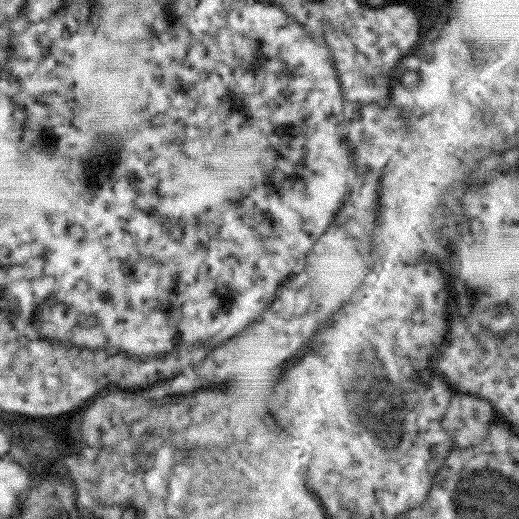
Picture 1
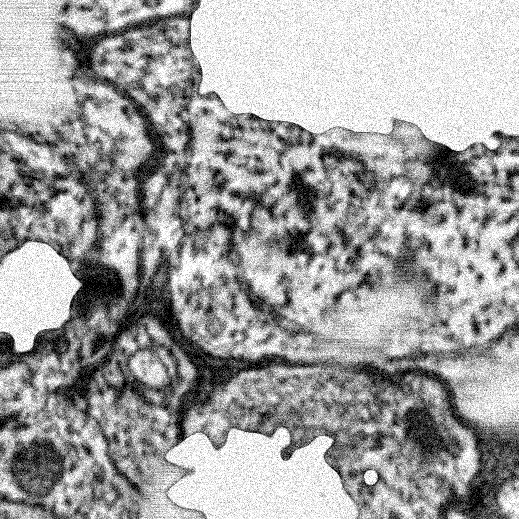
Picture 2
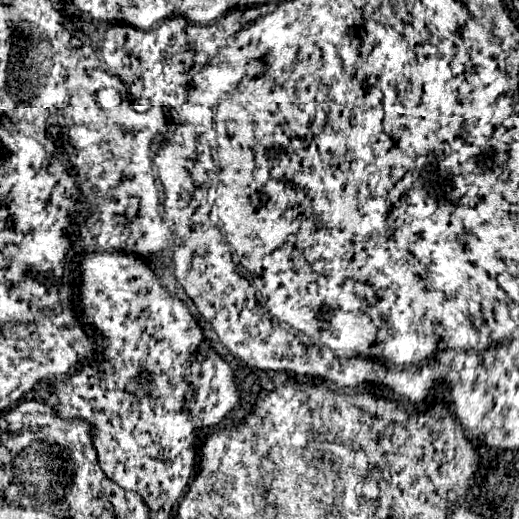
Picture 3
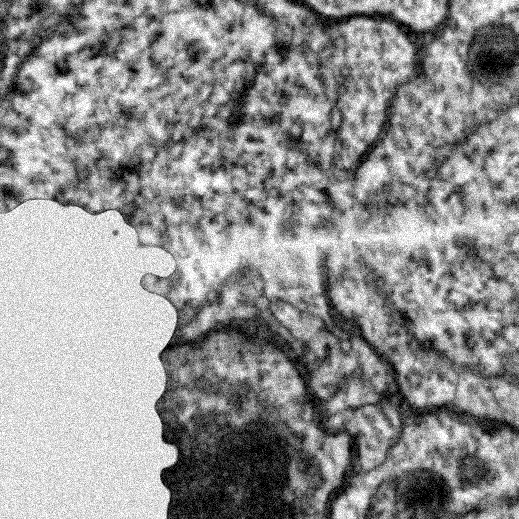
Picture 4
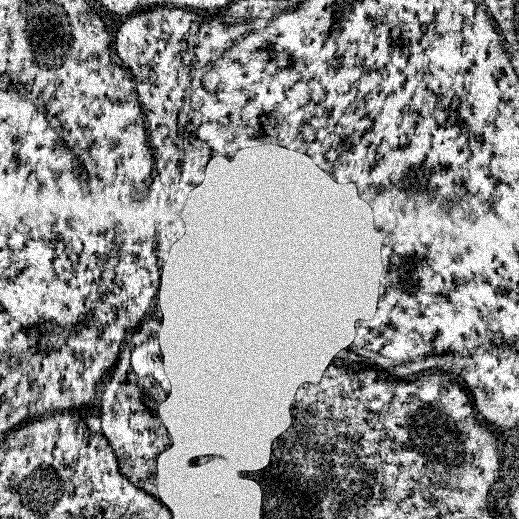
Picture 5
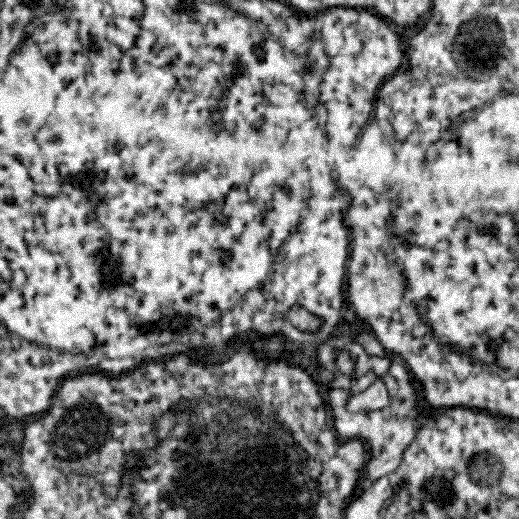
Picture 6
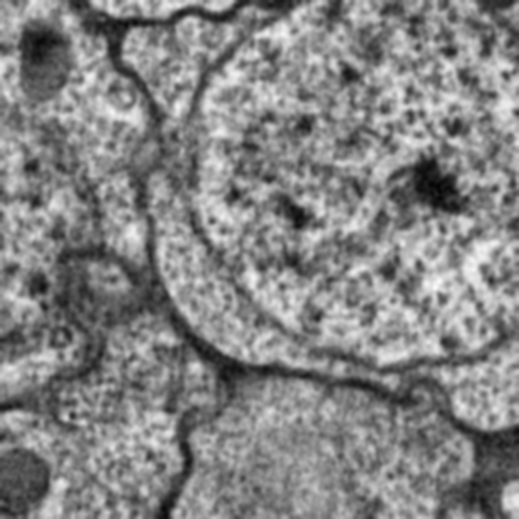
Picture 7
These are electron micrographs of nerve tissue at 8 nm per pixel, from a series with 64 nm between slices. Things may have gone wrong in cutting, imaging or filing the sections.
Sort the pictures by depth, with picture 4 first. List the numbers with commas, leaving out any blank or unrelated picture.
4, 6, 5, 2, 7, 3, 1

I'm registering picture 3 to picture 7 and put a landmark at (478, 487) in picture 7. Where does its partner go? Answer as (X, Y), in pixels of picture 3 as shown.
(487, 506)

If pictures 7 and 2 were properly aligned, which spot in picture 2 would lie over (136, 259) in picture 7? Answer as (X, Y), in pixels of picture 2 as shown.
(126, 264)

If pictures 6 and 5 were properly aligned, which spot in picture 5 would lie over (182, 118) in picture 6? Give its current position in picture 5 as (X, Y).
(345, 110)

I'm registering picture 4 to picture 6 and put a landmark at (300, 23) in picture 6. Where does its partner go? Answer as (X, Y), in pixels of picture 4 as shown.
(323, 30)

